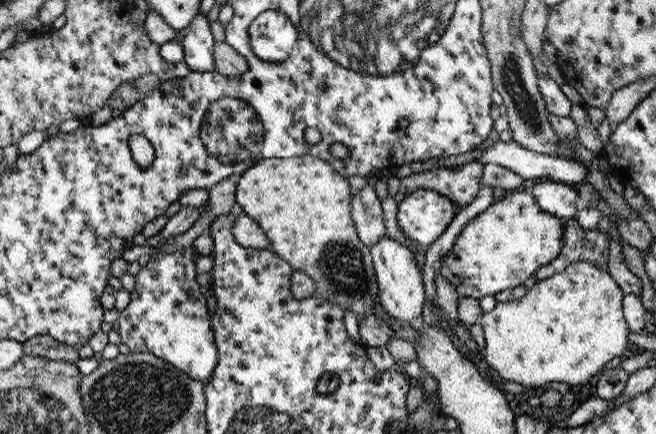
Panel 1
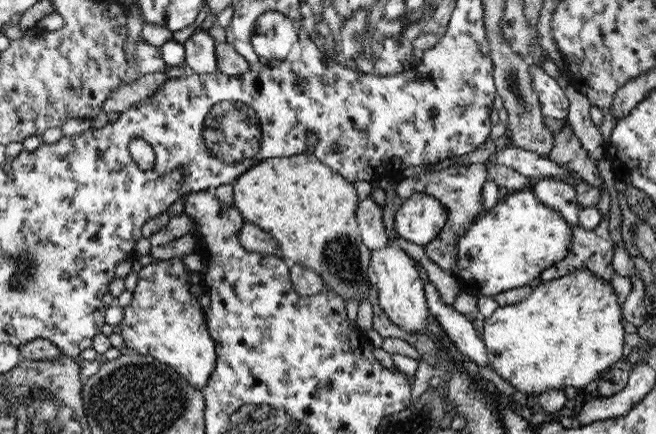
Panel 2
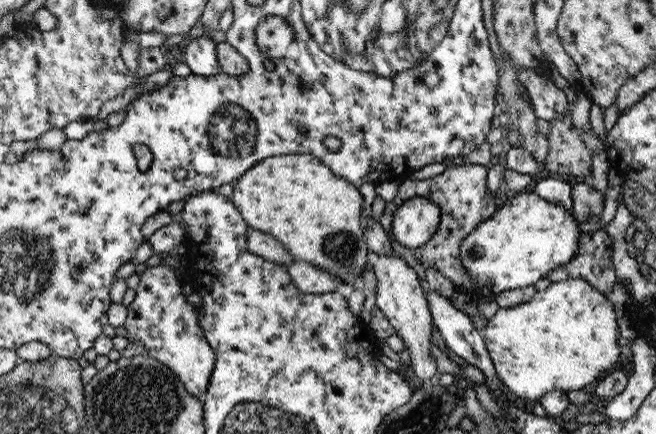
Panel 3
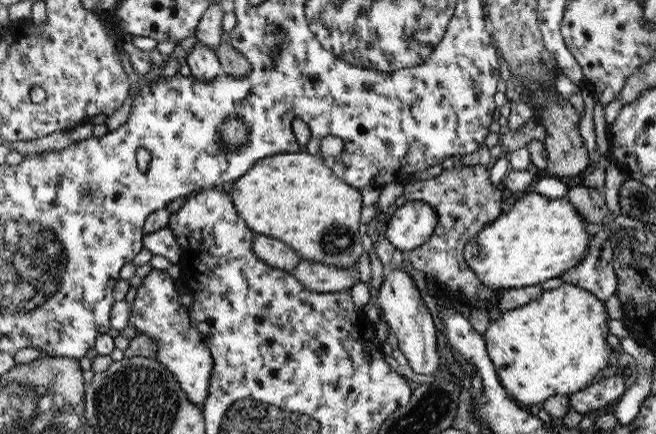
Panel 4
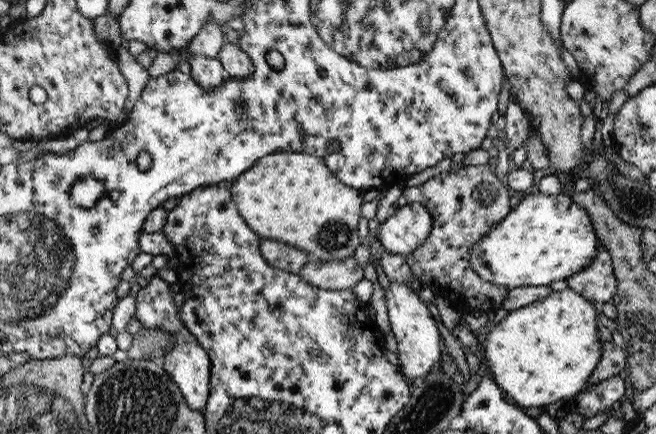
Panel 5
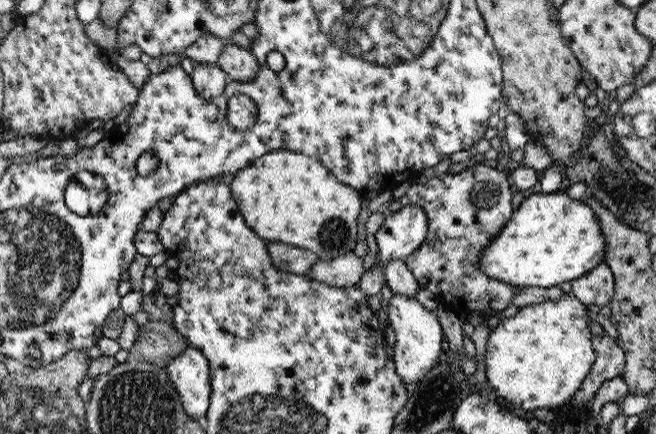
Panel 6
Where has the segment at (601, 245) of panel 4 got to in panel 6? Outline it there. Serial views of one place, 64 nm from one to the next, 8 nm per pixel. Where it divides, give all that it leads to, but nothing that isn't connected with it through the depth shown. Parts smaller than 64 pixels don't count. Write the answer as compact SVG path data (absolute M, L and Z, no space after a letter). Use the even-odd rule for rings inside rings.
M604 260L583 277L570 281L572 292L582 303L606 306L614 294L614 275L610 265Z

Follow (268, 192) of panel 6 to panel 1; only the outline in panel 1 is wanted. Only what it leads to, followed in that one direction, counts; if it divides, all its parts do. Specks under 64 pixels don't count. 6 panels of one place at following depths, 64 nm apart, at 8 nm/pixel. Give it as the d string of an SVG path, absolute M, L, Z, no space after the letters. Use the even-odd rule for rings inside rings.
M295 156L290 158L265 158L256 163L248 170L245 170L239 177L237 177L237 190L235 193L236 197L236 208L244 211L248 217L256 221L260 228L265 232L266 238L268 238L271 246L271 252L277 254L278 257L284 258L288 264L290 264L293 270L300 270L304 274L308 274L310 278L316 284L316 289L314 289L313 296L316 298L324 298L328 302L336 302L340 308L344 311L354 312L356 316L357 326L359 329L359 335L363 344L366 346L386 346L390 340L399 338L396 335L396 330L392 326L388 326L384 320L381 320L374 312L374 299L376 302L380 301L380 291L378 291L378 281L375 275L375 270L373 267L373 260L371 257L370 247L366 246L360 238L358 238L357 228L354 220L352 220L352 188L345 176L334 170L334 167L330 166L326 161L315 156Z

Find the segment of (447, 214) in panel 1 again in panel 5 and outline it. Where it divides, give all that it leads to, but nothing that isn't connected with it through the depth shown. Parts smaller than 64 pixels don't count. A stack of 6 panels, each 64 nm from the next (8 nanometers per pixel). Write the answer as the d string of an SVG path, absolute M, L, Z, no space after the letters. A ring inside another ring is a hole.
M406 203L391 211L378 230L383 250L407 256L428 238L432 230L432 214L423 204Z

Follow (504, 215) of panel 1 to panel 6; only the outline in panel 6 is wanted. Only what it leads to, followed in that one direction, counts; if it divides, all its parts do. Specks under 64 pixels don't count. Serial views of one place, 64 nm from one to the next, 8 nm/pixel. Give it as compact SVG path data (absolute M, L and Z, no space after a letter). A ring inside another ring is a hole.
M526 193L526 198L506 221L496 237L480 251L478 266L490 278L514 287L548 288L583 277L606 258L606 238L600 230L600 220L585 202L572 200L566 193Z

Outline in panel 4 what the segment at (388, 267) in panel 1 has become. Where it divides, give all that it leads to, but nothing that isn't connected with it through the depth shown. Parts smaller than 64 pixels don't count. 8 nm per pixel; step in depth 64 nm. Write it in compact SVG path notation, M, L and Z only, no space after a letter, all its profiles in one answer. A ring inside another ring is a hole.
M385 268L383 282L377 295L377 307L384 310L384 316L392 332L398 339L398 348L407 358L410 368L418 374L434 374L438 369L440 355L436 348L439 338L434 325L434 318L422 299L420 290L404 268Z

